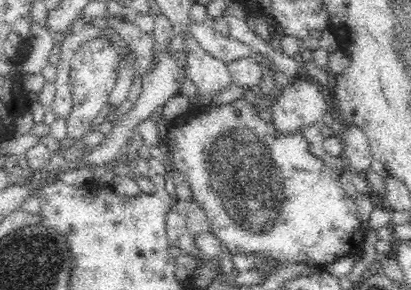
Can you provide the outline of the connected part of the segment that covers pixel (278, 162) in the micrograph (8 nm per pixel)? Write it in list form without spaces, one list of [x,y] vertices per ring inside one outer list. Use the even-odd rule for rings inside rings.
[[[236,99],[230,104],[220,104],[214,108],[208,108],[208,110],[197,110],[192,107],[169,123],[167,147],[174,162],[173,167],[184,175],[186,182],[190,185],[190,189],[194,193],[191,200],[196,202],[209,218],[210,231],[221,240],[222,244],[225,244],[230,254],[267,254],[269,258],[276,261],[276,267],[290,262],[290,264],[306,264],[321,268],[360,250],[366,232],[364,232],[363,224],[359,219],[355,200],[347,196],[343,186],[336,182],[335,175],[326,166],[324,160],[320,160],[318,156],[314,156],[310,152],[310,142],[300,132],[280,133],[276,131],[272,123],[266,122],[264,118],[260,117],[256,109],[253,109],[253,105],[245,99]]]

